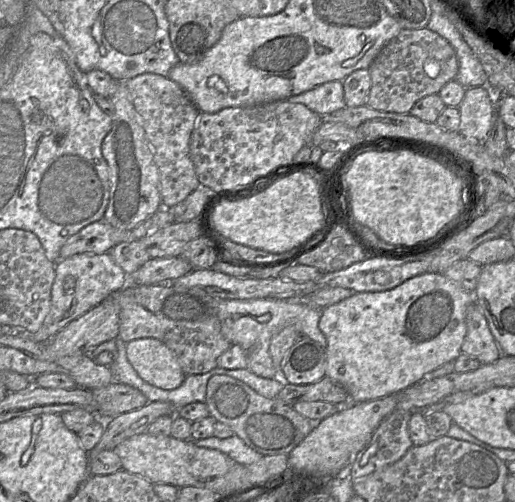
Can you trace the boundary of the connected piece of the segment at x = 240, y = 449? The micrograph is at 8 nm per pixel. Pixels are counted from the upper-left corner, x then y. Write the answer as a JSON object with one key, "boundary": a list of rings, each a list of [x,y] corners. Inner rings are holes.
{"boundary":[[[235,434],[225,439],[212,436],[206,439],[193,440],[193,442],[198,447],[218,450],[226,454],[238,464],[244,466],[254,464],[264,457],[263,455],[248,447]]]}

